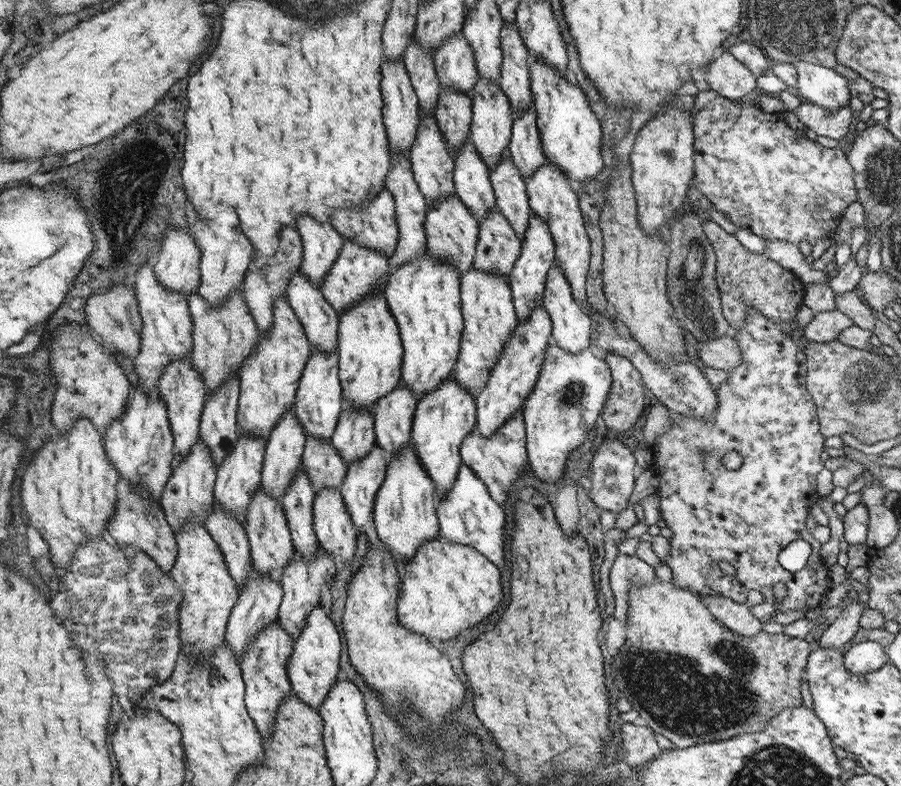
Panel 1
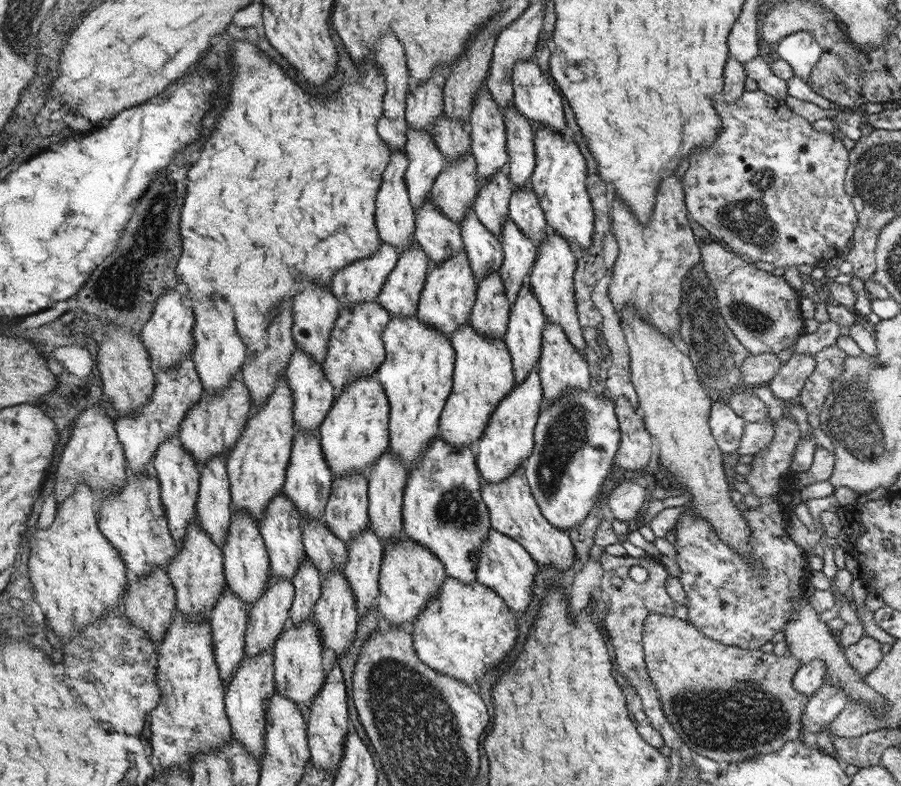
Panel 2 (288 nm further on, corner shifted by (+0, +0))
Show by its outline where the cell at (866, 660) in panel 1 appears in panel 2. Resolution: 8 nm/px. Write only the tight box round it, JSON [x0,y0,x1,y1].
[801,682,847,744]

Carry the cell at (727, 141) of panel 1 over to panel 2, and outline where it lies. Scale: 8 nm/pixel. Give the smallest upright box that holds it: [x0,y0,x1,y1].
[683,90,857,270]

